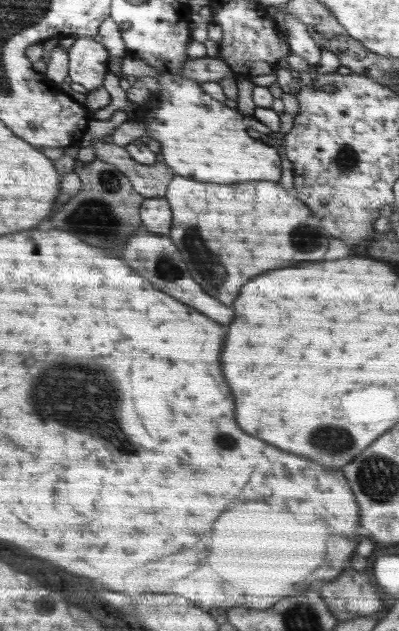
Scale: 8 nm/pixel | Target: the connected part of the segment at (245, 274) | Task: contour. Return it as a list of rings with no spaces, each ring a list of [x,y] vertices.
[[[174,176],[173,182],[168,184],[167,192],[165,198],[169,198],[169,202],[173,202],[173,234],[169,234],[168,237],[173,238],[173,242],[177,242],[177,246],[181,246],[181,254],[185,254],[185,262],[189,262],[189,270],[193,270],[193,278],[197,278],[197,282],[201,282],[201,286],[205,286],[205,290],[209,290],[209,294],[213,294],[213,298],[221,298],[221,302],[225,302],[227,306],[231,306],[235,302],[235,298],[239,296],[241,286],[247,284],[251,278],[255,278],[255,276],[259,276],[259,274],[263,274],[267,270],[295,266],[299,262],[323,260],[323,256],[327,252],[329,236],[323,230],[324,225],[313,216],[312,209],[306,203],[303,203],[295,194],[289,196],[289,192],[283,190],[275,182],[241,182],[241,184],[233,184],[233,186],[221,186],[221,184],[211,184],[211,182],[205,184],[205,182],[195,182],[191,178]]]

